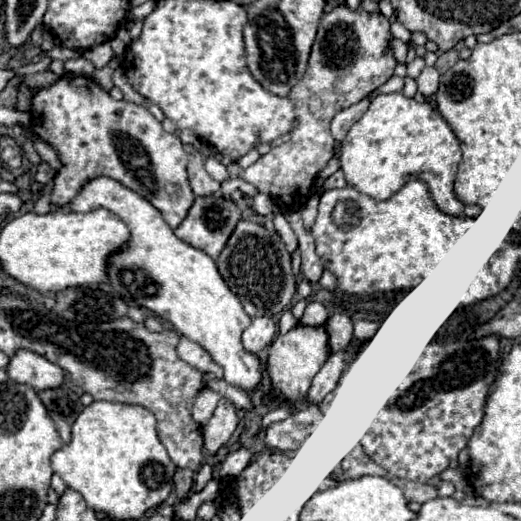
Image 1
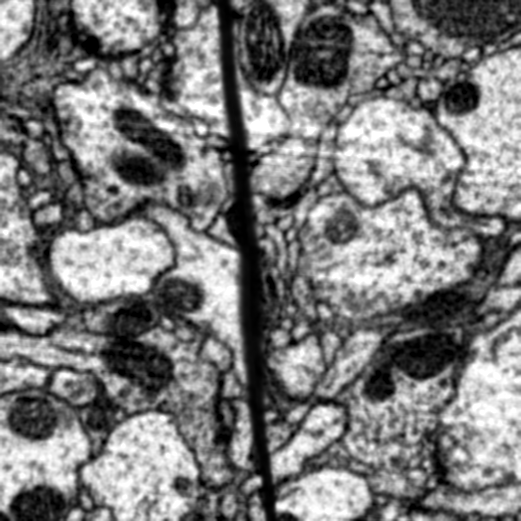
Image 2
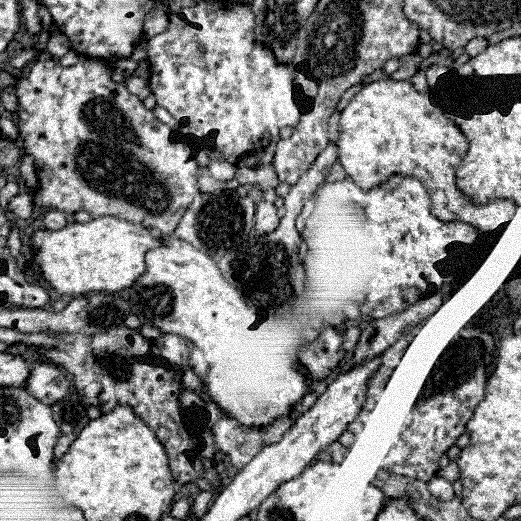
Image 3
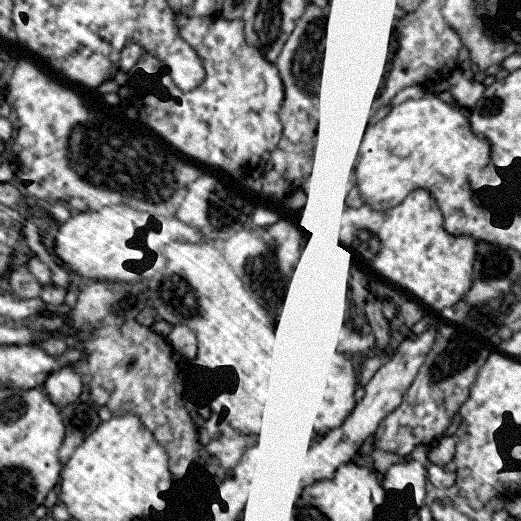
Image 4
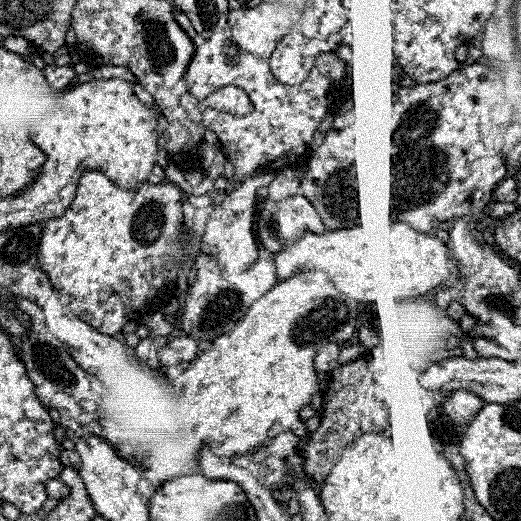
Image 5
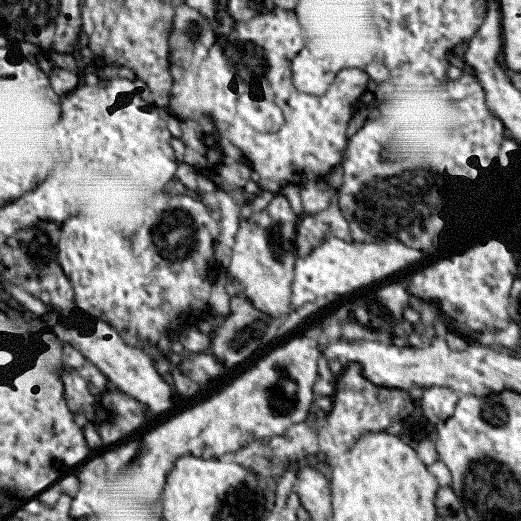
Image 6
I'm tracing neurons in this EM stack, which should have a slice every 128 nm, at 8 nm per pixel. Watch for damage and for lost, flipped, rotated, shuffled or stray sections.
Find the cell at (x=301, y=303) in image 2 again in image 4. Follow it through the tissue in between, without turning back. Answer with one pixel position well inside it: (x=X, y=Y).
(x=372, y=309)

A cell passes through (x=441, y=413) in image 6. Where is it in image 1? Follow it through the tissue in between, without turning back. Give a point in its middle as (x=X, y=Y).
(x=28, y=369)

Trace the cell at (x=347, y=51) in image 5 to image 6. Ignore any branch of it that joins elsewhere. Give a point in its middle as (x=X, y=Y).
(x=377, y=72)

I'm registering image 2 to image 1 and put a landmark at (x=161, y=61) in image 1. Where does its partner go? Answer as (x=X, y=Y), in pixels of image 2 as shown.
(x=199, y=74)

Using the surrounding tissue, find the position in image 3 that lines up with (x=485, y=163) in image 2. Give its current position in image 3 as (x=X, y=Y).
(x=487, y=155)

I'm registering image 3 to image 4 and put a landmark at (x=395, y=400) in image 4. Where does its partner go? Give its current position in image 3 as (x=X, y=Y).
(x=360, y=402)

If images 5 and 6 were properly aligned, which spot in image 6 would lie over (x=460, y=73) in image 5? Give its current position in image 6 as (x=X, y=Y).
(x=450, y=84)

